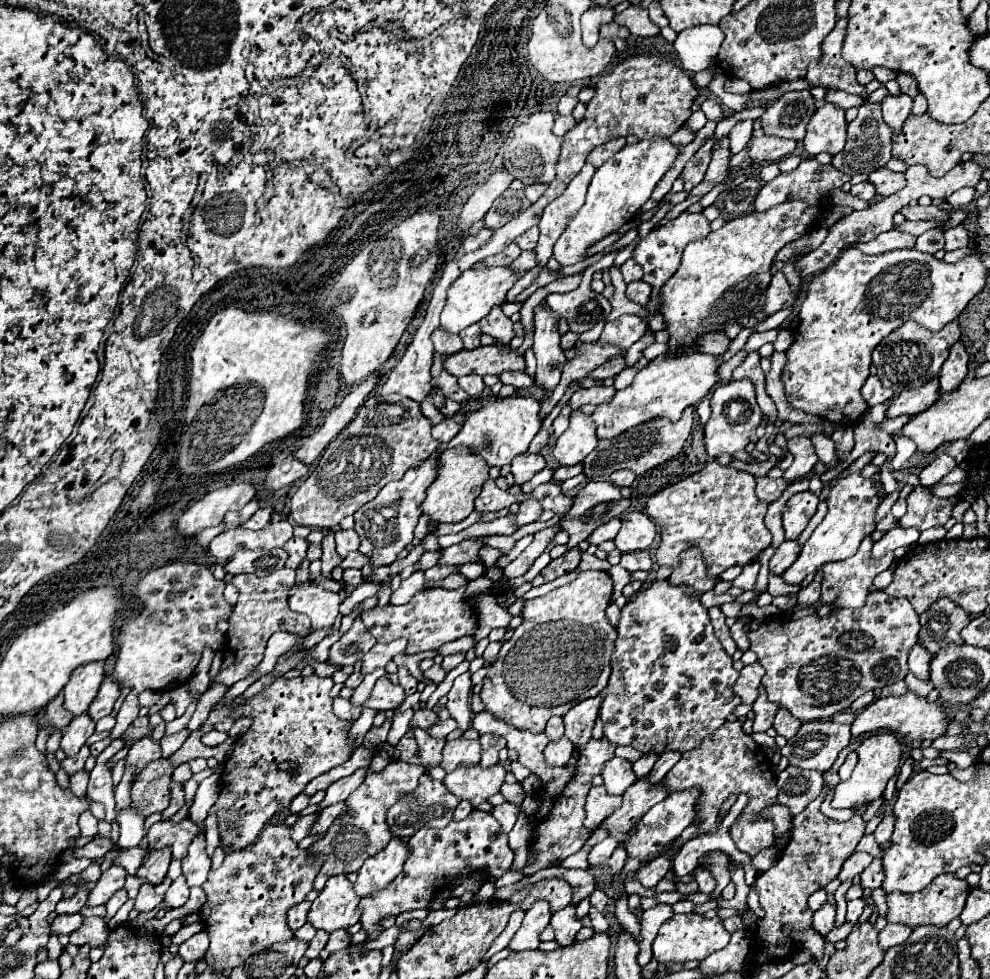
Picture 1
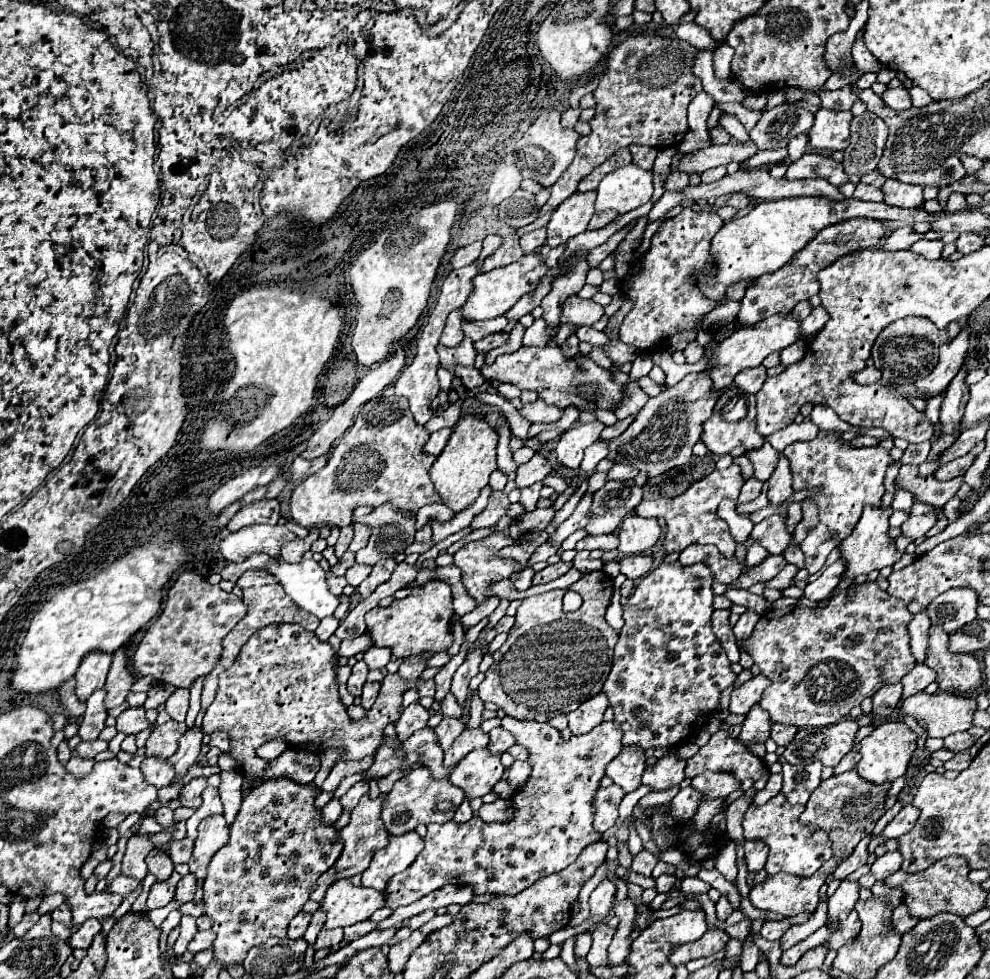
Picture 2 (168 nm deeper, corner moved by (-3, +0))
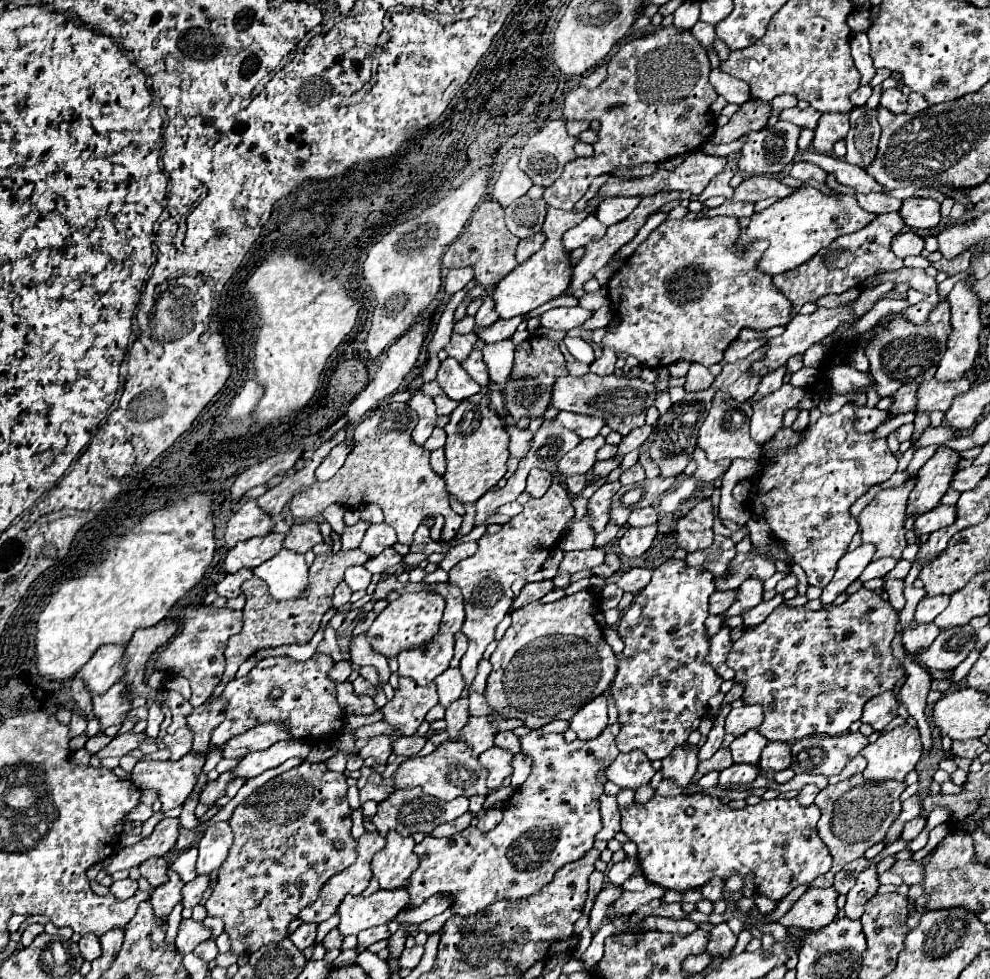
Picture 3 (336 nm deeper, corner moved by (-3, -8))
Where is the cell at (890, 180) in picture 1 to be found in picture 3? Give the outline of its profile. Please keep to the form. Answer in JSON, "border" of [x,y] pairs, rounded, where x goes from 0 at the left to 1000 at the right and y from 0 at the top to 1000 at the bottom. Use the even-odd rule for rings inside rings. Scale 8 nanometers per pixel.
{"border":[[[919,200],[911,204],[911,225],[921,233],[943,233],[949,227],[949,208],[941,202]]]}

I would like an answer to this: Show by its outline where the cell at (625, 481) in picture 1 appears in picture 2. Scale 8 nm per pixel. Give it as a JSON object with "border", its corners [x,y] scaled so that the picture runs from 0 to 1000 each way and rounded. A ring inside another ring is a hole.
{"border":[[[620,474],[614,482],[614,490],[638,490],[644,484],[640,476],[630,476],[630,474]]]}

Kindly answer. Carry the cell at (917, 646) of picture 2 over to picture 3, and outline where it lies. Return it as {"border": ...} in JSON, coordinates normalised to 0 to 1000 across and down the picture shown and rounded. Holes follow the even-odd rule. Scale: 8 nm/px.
{"border":[[[945,609],[945,611],[933,611],[929,613],[927,621],[925,621],[925,629],[923,633],[925,635],[941,635],[954,621],[958,619],[958,609]]]}

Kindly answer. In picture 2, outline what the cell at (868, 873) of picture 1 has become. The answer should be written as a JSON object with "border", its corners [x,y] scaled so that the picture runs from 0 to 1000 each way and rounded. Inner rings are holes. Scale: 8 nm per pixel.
{"border":[[[895,870],[893,874],[885,876],[885,880],[881,883],[881,893],[885,895],[885,899],[893,899],[899,893],[907,891],[911,885],[911,872],[909,870]]]}

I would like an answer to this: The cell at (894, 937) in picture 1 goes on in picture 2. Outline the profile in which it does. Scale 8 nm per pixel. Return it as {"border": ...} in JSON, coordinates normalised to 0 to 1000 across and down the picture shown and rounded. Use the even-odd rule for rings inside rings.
{"border":[[[909,923],[903,927],[903,936],[901,936],[901,942],[903,942],[903,948],[909,952],[909,954],[915,954],[917,950],[921,950],[927,940],[923,940],[923,936],[919,936],[919,930],[915,923]]]}

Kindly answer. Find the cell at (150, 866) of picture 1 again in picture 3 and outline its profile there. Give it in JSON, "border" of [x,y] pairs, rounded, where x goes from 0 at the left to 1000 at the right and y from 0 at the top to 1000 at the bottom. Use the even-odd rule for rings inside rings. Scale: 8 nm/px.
{"border":[[[152,876],[141,885],[141,893],[152,901],[154,907],[162,905],[170,897],[170,880],[166,876]]]}

